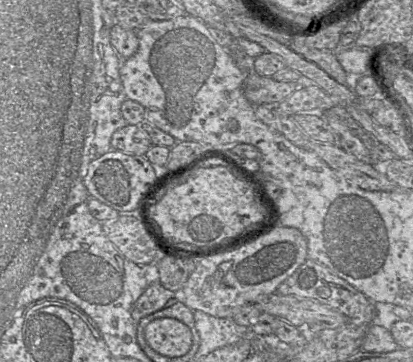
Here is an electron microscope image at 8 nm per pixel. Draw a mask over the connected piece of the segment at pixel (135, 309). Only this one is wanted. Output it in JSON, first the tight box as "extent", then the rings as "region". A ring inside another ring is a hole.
{"extent":[131,282,177,330],"region":[[[159,282],[150,283],[132,307],[131,313],[137,325],[137,330],[141,319],[177,302],[176,291],[164,288]]]}

